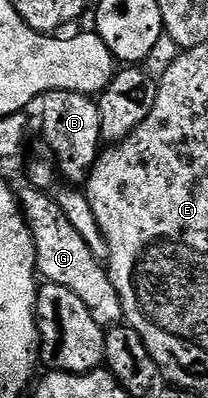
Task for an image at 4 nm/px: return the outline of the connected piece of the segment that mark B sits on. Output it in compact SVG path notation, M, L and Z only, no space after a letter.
M49 91L38 96L37 107L42 139L46 142L47 149L54 154L52 163L57 174L62 179L66 178L67 184L85 184L104 143L100 133L100 109L97 102L91 96L75 91Z

